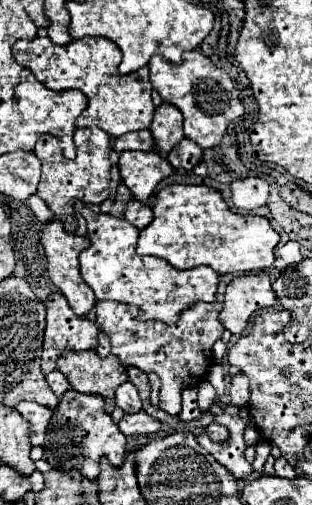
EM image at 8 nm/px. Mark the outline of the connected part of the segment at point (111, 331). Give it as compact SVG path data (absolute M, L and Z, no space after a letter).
M97 302L95 312L101 330L111 338L111 354L129 366L143 368L145 372L157 372L161 376L161 408L169 414L179 414L181 392L187 386L199 384L209 374L213 364L211 348L225 330L217 318L221 312L221 302L199 302L183 310L175 324L141 320L137 306L117 302Z

